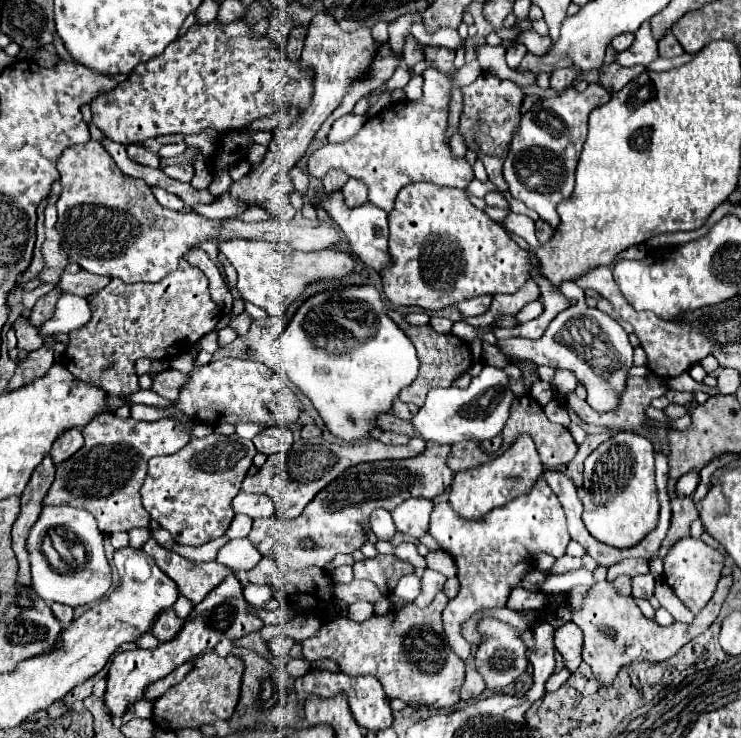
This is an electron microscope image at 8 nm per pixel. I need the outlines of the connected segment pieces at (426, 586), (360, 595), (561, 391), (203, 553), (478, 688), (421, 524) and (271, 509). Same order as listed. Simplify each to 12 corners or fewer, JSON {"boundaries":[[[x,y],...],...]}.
{"boundaries":[[[425,570],[421,578],[421,594],[415,598],[419,608],[433,602],[443,590],[445,576]],[[369,580],[335,584],[333,596],[353,604],[373,604],[381,592]],[[557,370],[551,386],[555,398],[577,388],[575,374]],[[227,538],[211,540],[203,546],[169,546],[189,560],[215,560]],[[473,666],[465,672],[461,700],[477,698],[485,682]],[[409,498],[391,516],[399,532],[421,538],[433,502]],[[239,492],[231,506],[237,514],[265,518],[275,514],[271,496]]]}

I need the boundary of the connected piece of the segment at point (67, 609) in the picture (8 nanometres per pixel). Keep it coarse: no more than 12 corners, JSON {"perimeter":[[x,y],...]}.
{"perimeter":[[51,604],[55,618],[69,626],[73,608],[65,604]]}

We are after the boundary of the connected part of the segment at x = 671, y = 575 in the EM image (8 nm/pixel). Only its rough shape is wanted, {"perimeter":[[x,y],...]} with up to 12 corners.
{"perimeter":[[701,538],[675,542],[663,580],[697,614],[725,556]]}

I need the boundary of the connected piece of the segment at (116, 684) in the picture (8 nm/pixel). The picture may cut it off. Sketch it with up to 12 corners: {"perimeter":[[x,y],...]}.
{"perimeter":[[231,574],[173,640],[125,650],[105,706],[123,714],[145,688],[223,638],[263,628]]}

